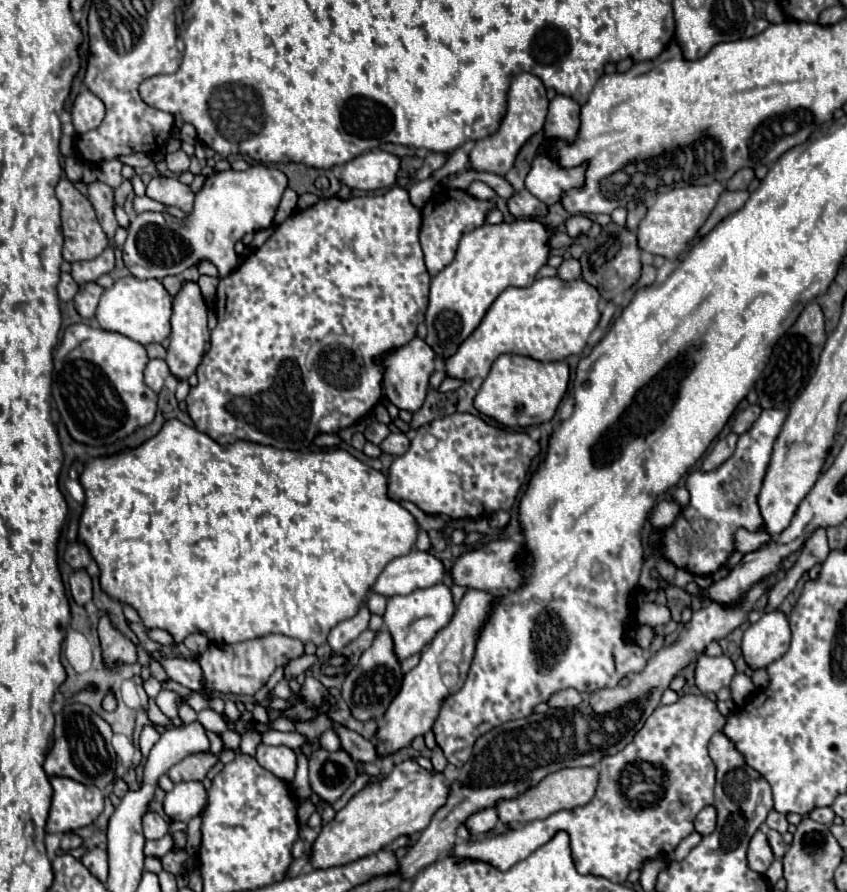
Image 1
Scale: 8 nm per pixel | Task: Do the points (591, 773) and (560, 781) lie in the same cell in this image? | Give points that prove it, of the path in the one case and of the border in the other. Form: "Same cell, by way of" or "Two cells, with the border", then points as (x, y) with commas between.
Same cell, by way of (589, 780)

